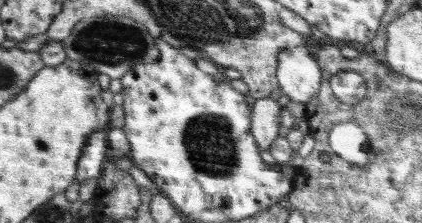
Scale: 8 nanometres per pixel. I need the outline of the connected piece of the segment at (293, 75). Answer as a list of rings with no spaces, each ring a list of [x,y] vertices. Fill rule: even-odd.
[[[289,47],[279,54],[279,71],[281,92],[291,101],[306,103],[319,91],[323,77],[315,62],[312,49]]]

